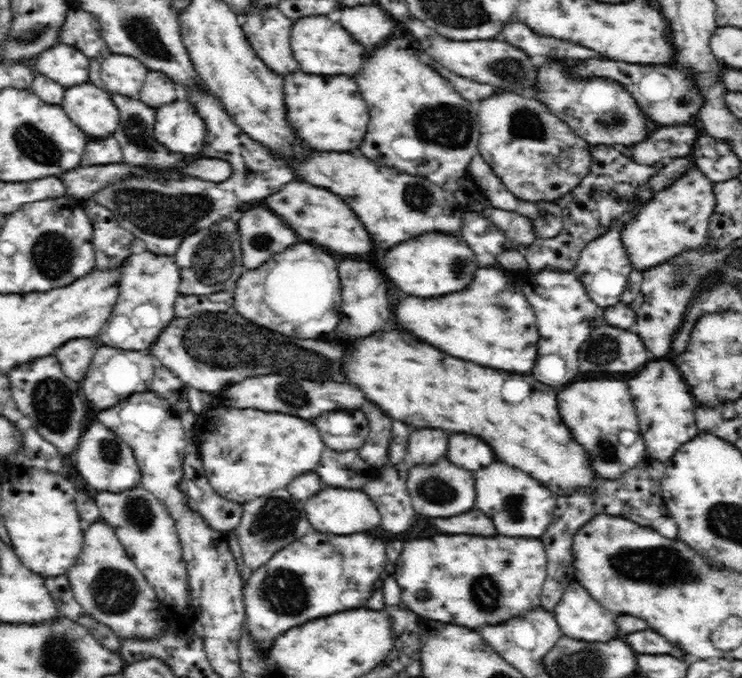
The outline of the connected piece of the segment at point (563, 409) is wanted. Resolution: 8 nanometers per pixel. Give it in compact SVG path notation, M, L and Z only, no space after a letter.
M584 380L568 384L556 396L558 414L574 442L582 446L588 468L594 476L618 480L647 459L635 406L626 382L620 380Z

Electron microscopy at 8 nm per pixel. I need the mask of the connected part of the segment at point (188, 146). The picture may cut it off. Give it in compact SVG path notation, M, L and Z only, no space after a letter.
M186 97L157 110L156 136L170 151L184 154L203 152L208 126L192 100Z

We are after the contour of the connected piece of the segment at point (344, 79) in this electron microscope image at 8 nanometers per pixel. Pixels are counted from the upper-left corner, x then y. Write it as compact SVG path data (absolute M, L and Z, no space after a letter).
M294 71L286 76L286 96L292 124L296 124L300 136L314 148L324 150L354 150L368 132L370 110L360 96L358 84L348 76L310 76L310 73Z

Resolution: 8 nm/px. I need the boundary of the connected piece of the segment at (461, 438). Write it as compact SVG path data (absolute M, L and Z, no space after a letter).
M450 434L448 456L468 470L480 470L494 462L492 446L472 434Z

